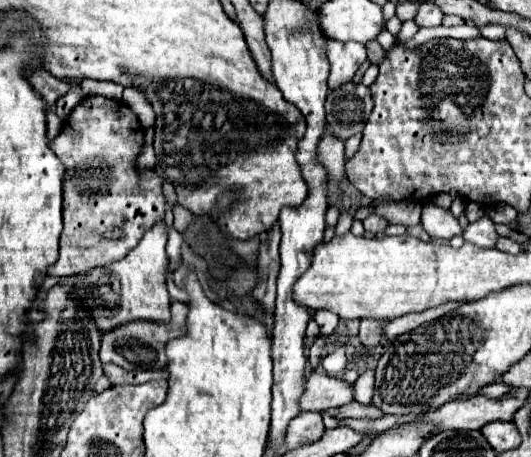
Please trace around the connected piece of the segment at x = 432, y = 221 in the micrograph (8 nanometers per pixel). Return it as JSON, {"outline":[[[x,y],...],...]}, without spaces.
{"outline":[[[426,203],[422,207],[422,227],[434,239],[452,239],[462,231],[460,225],[452,225],[452,213],[434,203]]]}

